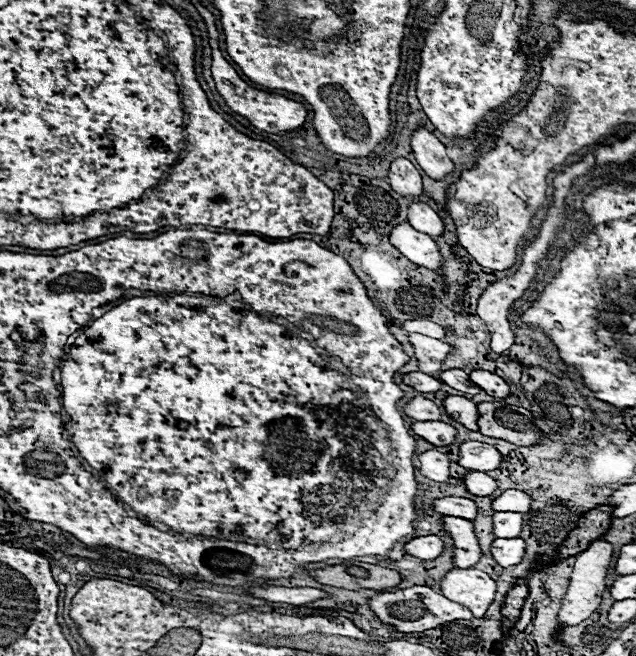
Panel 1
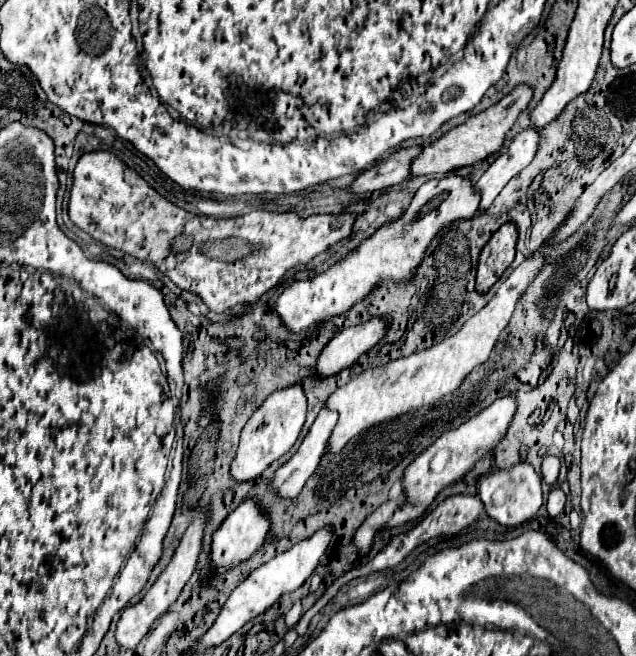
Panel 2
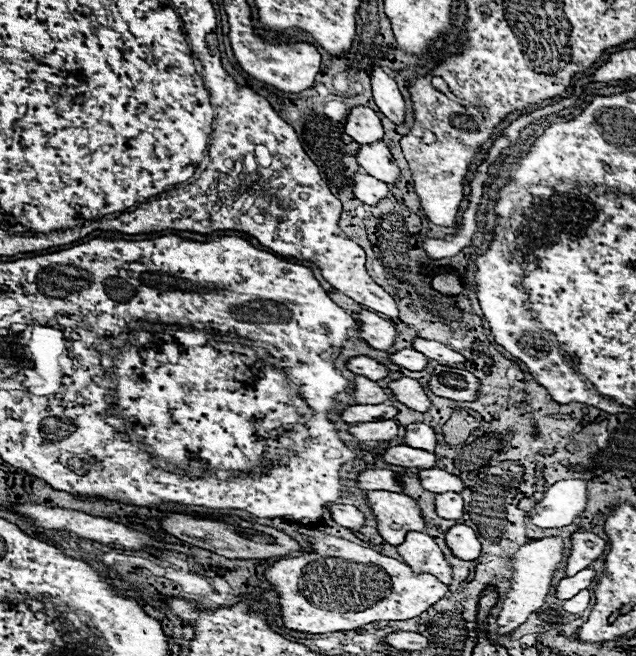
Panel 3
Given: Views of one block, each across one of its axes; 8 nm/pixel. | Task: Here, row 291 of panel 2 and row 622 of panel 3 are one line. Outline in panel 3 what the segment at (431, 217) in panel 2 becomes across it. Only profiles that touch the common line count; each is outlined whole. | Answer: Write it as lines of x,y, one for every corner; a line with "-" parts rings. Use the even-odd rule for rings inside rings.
300,528
312,544
310,552
274,562
264,576
280,594
284,626
310,632
342,632
358,630
378,620
410,620
418,618
432,604
446,596
448,586
432,574
416,574
410,566
382,556
370,548
358,546
344,538
328,536
312,528

